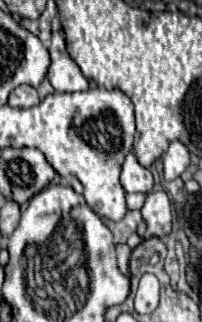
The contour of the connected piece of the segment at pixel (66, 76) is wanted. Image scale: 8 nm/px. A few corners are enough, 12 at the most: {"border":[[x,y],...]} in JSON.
{"border":[[52,31],[48,81],[56,91],[84,91],[88,81]]}

